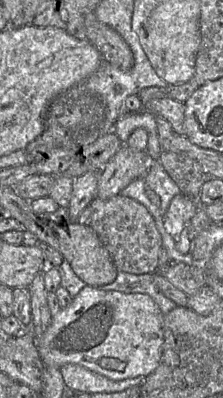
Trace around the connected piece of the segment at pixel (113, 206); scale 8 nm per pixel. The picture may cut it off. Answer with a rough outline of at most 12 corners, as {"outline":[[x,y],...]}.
{"outline":[[95,198],[89,226],[119,272],[159,270],[162,237],[145,206]]}

